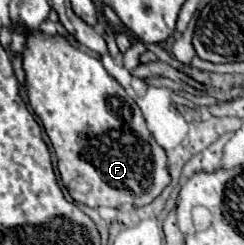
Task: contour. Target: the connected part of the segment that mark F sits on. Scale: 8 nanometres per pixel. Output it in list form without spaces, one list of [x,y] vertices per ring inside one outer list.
[[[37,32],[27,36],[27,46],[23,50],[23,68],[27,74],[29,104],[41,118],[43,128],[51,138],[59,162],[61,180],[75,202],[87,204],[91,208],[121,204],[147,206],[163,192],[163,188],[171,182],[165,150],[159,148],[159,144],[147,130],[147,124],[135,100],[113,76],[107,74],[97,56],[71,46],[61,36],[45,36]]]

